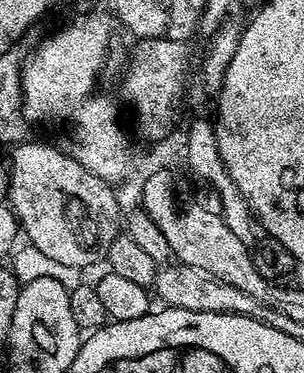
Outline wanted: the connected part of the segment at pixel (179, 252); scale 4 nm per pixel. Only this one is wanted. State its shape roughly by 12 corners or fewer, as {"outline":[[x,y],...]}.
{"outline":[[171,170],[146,179],[141,208],[173,256],[267,300],[271,284],[206,190],[182,211]]}

